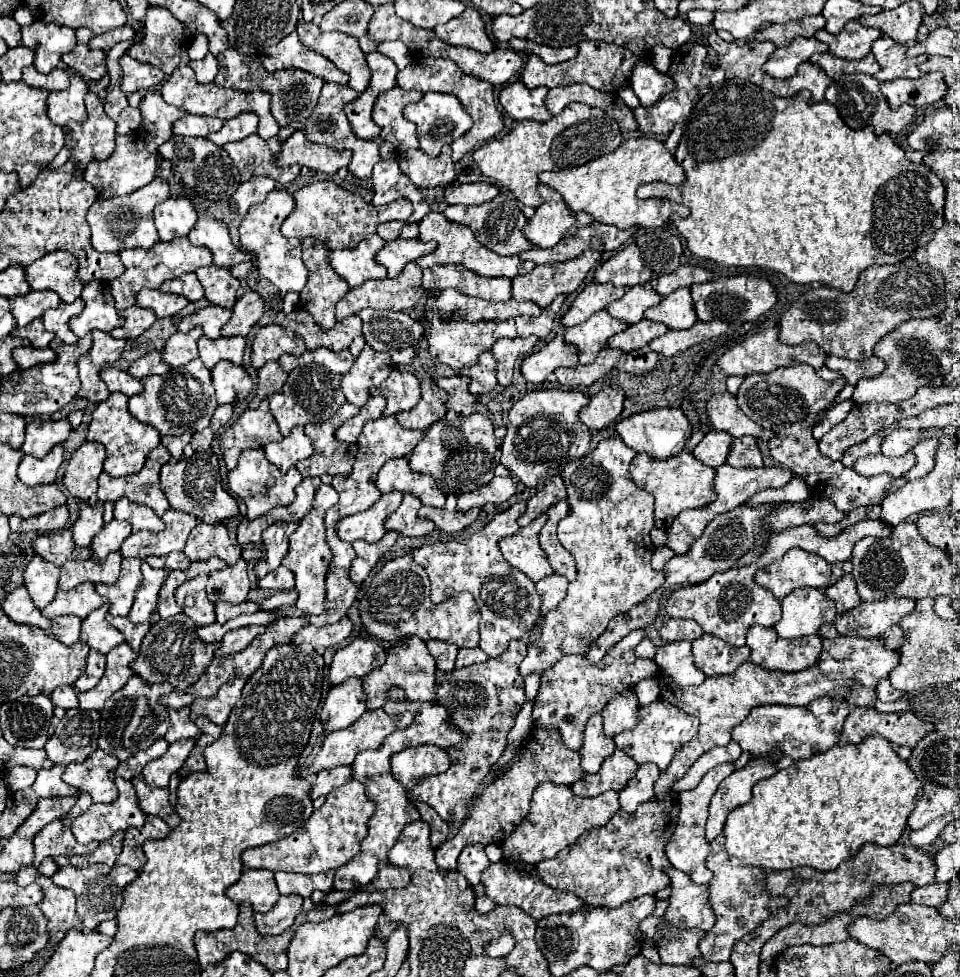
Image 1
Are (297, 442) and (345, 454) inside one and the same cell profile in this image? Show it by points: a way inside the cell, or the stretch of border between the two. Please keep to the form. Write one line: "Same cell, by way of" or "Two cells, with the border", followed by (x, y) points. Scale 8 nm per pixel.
Two cells, with the border (296, 466), (300, 461), (308, 459), (308, 457), (314, 454), (314, 446), (305, 432), (305, 426)

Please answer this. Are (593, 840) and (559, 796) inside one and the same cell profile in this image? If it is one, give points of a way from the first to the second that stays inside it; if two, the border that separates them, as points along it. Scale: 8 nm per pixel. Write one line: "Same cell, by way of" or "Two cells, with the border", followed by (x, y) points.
Two cells, with the border (556, 857), (562, 849), (568, 848), (572, 843), (575, 843), (584, 833), (607, 825), (608, 821), (613, 816), (616, 816), (616, 813), (620, 810)

